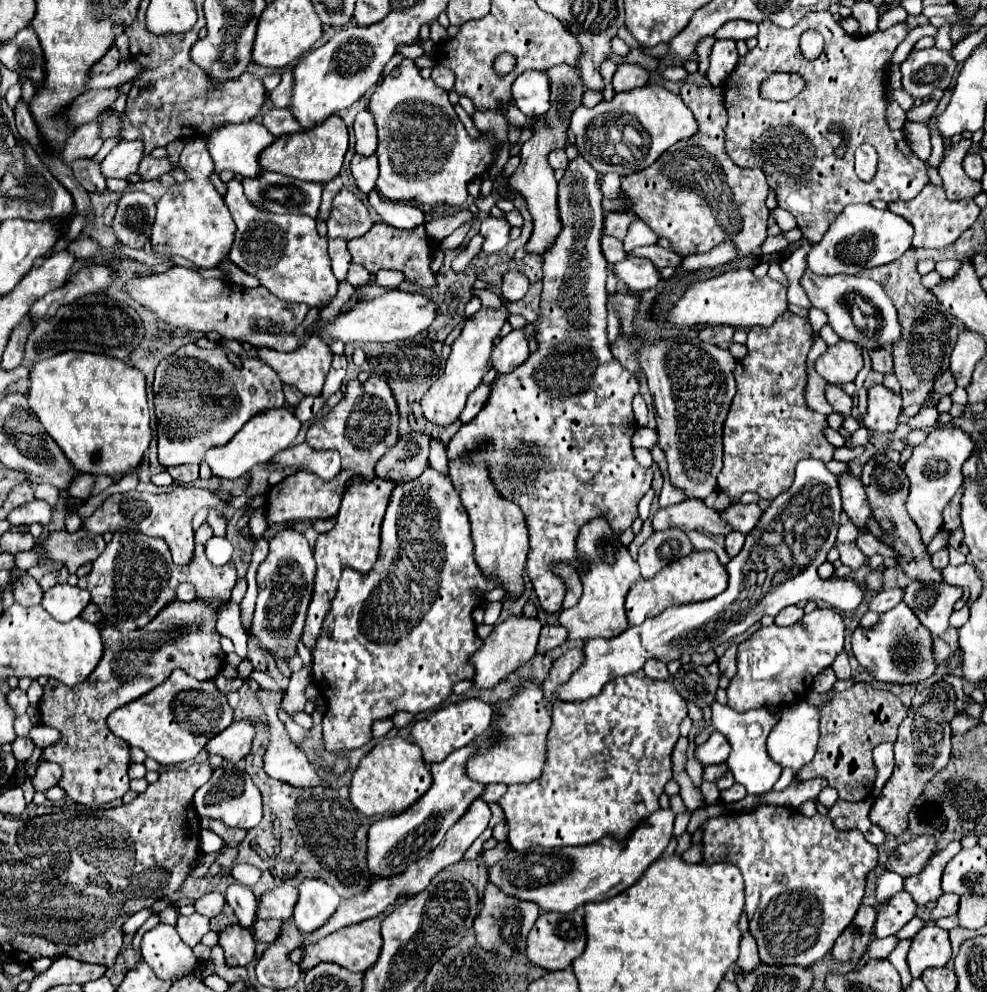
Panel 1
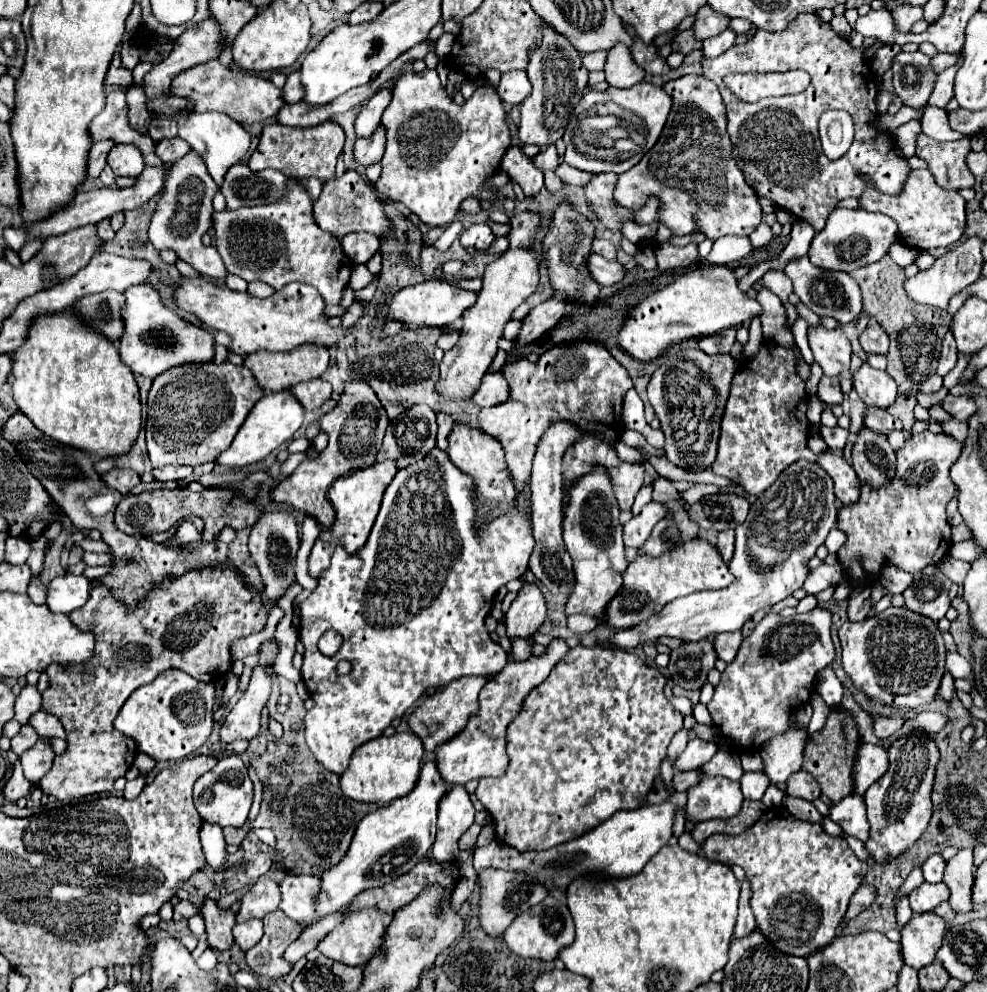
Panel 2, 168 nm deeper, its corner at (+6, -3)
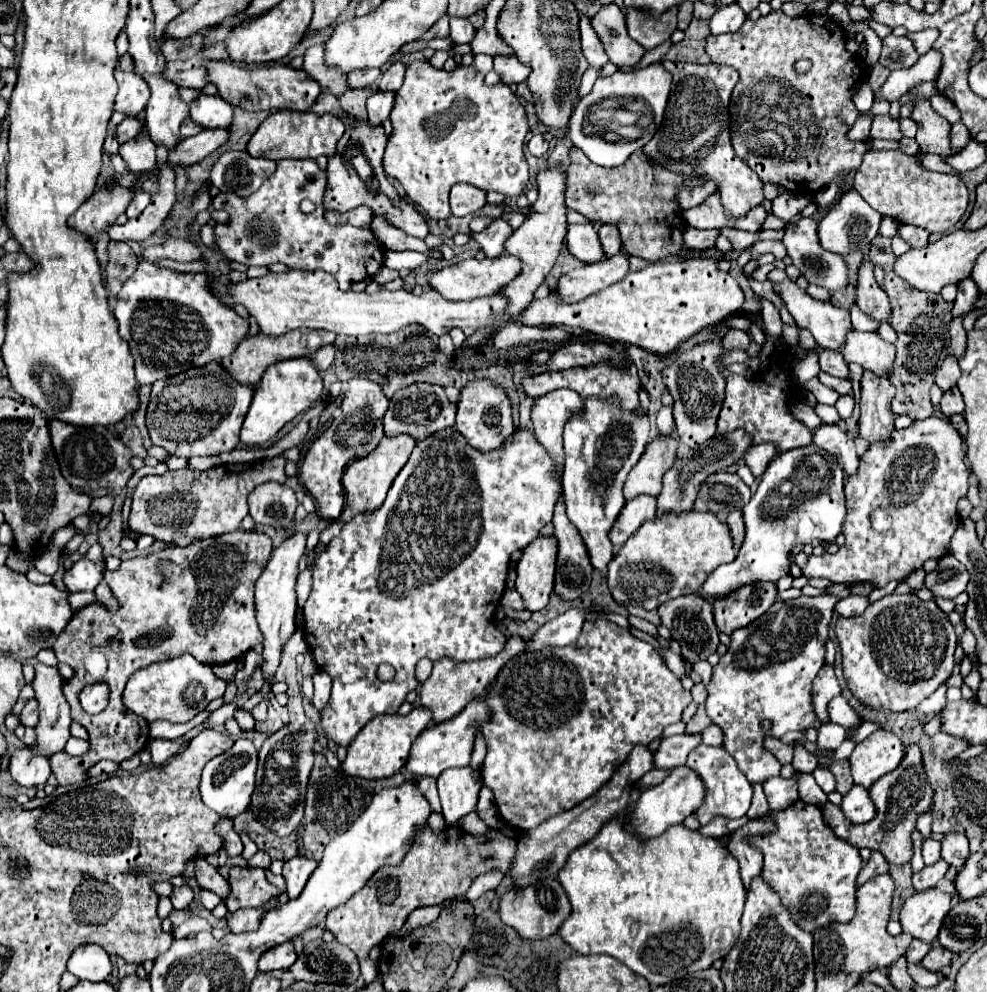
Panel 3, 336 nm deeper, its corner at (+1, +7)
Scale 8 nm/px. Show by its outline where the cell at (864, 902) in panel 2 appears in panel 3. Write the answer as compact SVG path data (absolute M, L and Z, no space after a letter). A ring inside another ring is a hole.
M873 850L871 852L871 858L869 858L869 862L863 866L863 870L859 872L859 878L857 878L857 884L861 886L861 884L865 884L869 878L873 878L873 876L879 876L879 874L887 874L889 872L889 864L887 864L887 860L883 858L883 854L881 852L877 852L877 850Z

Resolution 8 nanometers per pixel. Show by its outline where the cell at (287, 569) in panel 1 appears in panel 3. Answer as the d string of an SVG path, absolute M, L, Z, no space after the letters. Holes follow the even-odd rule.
M265 482L249 494L249 514L257 524L287 526L295 516L295 508L297 498L287 484Z

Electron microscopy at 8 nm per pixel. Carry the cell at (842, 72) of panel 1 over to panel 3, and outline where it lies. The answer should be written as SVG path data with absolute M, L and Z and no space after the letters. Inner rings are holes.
M771 10L767 16L759 16L757 20L749 20L749 18L747 18L747 20L743 22L743 26L739 28L739 32L719 34L719 36L709 34L709 36L707 36L707 54L711 56L713 62L721 62L721 64L733 66L733 68L739 72L739 82L735 84L735 90L733 90L733 94L731 94L731 106L729 106L731 116L733 116L733 118L731 118L731 144L733 144L735 154L737 154L741 160L745 160L745 162L759 174L759 178L761 178L763 182L777 184L777 186L781 186L781 188L785 188L785 190L789 190L789 188L791 188L791 190L803 188L801 184L809 184L811 188L825 188L837 174L841 174L841 172L851 174L853 170L857 170L859 164L861 164L863 154L865 154L867 150L871 150L871 146L869 146L867 142L851 142L851 140L847 138L847 130L851 128L851 124L853 124L855 118L859 116L859 114L857 114L857 108L855 108L855 104L851 102L849 96L851 96L853 86L861 80L861 62L859 62L853 54L849 54L849 52L845 50L843 28L841 28L837 22L833 22L827 14L803 14L803 16L791 18L791 16L783 14L781 10ZM801 58L807 58L807 60L811 62L811 70L807 70L807 72L803 72L803 74L795 72L795 62L801 60Z

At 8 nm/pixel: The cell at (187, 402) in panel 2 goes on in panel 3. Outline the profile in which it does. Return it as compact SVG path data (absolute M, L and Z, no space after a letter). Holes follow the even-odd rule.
M219 362L191 368L175 378L153 384L145 414L149 436L153 444L163 446L169 454L181 458L231 452L239 444L239 430L251 398L253 388L235 382Z

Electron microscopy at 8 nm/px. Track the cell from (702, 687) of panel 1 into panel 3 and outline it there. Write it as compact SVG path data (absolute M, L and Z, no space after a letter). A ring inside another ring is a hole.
M689 594L689 596L679 596L671 602L665 602L659 606L659 616L661 622L671 630L671 638L675 638L681 644L681 656L689 660L691 664L703 658L709 658L717 650L719 644L719 630L713 622L713 606L711 602L703 602L699 594Z

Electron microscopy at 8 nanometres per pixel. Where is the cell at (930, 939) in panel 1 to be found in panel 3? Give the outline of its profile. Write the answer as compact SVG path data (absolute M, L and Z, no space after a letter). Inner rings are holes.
M939 888L915 892L901 908L903 932L923 942L935 942L945 914L951 910L951 894Z

